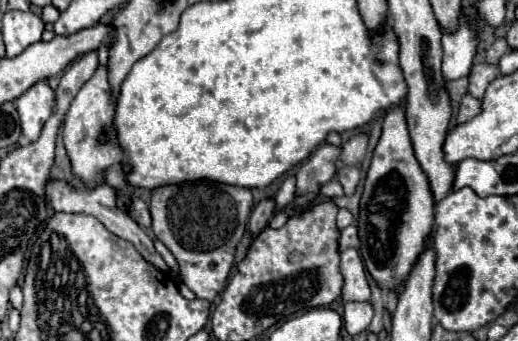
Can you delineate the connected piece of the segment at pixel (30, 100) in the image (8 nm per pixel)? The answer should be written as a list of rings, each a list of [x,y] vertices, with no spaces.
[[[47,82],[33,84],[23,96],[17,98],[17,112],[21,118],[21,130],[25,142],[35,142],[43,124],[51,116],[55,106],[55,92]]]

